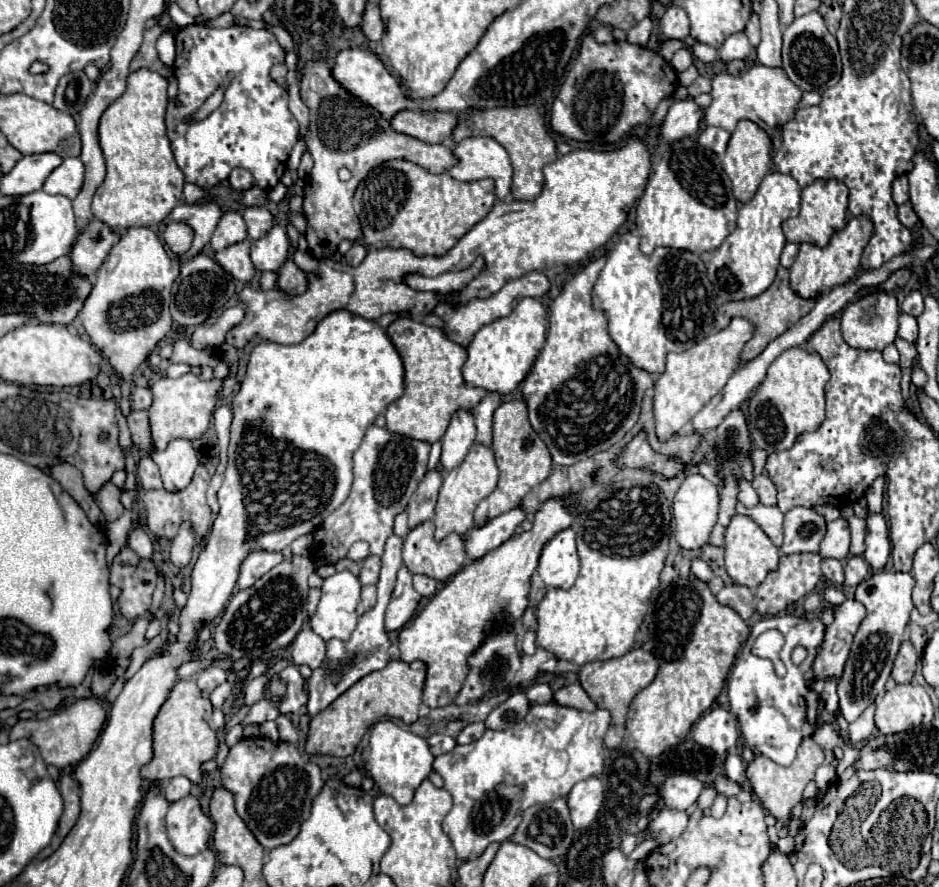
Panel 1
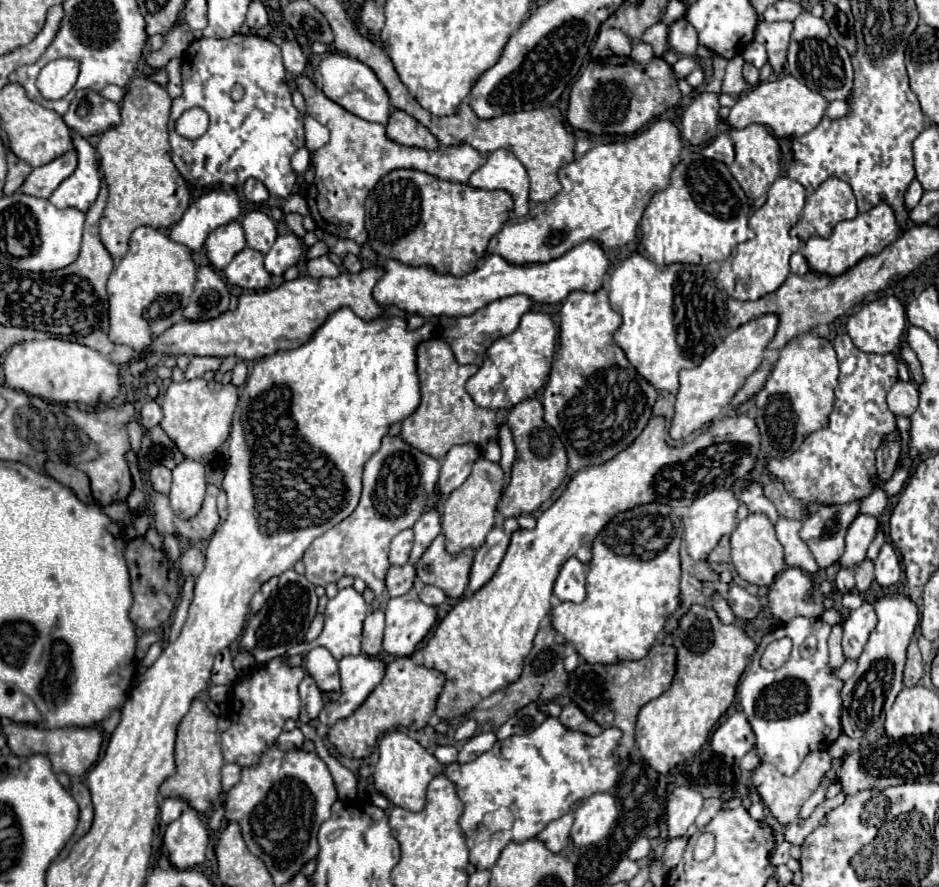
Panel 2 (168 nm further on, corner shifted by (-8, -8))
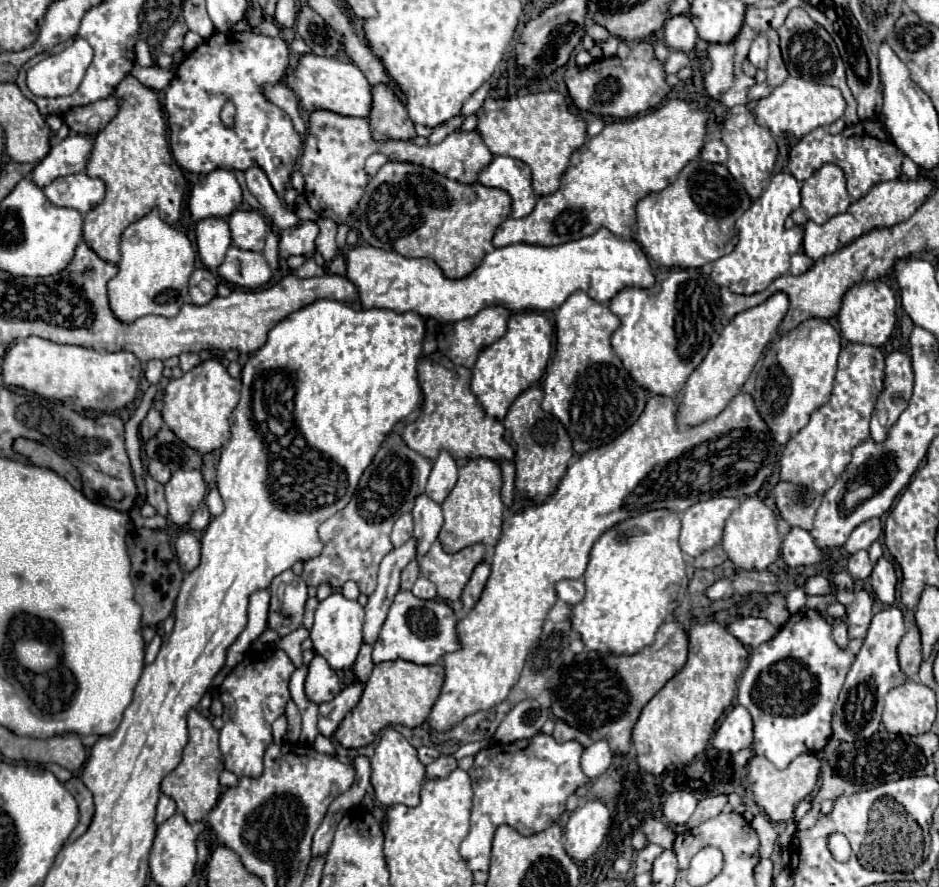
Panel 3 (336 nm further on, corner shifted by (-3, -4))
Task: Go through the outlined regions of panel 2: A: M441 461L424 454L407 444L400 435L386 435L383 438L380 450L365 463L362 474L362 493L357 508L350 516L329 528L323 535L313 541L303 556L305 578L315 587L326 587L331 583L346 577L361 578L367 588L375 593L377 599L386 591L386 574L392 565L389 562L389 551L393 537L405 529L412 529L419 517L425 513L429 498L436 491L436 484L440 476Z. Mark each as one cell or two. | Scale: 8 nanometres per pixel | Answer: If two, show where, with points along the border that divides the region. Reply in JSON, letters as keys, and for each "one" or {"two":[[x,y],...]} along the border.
{"A":"one"}

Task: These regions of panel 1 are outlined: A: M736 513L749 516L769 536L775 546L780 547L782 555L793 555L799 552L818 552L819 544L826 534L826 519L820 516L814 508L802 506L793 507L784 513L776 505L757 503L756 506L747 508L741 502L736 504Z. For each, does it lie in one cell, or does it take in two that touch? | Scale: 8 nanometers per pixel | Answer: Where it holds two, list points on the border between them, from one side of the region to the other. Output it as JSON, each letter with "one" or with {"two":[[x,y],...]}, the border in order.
{"A":{"two":[[784,513],[781,525],[782,539],[780,546]]}}

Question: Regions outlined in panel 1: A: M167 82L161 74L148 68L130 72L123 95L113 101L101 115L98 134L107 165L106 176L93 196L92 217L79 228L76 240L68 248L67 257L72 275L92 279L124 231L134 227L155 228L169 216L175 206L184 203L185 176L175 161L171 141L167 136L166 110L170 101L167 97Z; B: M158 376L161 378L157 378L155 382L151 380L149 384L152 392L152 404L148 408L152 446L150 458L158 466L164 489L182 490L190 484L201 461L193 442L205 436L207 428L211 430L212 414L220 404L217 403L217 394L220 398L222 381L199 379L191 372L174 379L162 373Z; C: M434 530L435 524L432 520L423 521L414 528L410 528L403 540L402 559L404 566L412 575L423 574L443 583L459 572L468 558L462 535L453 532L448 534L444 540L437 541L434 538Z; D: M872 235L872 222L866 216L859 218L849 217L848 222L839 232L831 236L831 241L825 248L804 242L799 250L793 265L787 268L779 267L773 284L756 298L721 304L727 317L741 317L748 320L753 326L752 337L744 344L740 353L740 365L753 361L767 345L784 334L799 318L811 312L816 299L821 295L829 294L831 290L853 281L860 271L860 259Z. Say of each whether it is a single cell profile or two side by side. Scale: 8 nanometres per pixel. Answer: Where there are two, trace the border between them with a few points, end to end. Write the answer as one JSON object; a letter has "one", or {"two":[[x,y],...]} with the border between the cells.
{"A":{"two":[[92,216],[97,216],[121,233]]},"B":{"two":[[193,441],[184,437],[178,437],[162,449],[152,451]]},"C":"one","D":{"two":[[789,269],[789,287],[797,295],[805,299],[815,299]]}}

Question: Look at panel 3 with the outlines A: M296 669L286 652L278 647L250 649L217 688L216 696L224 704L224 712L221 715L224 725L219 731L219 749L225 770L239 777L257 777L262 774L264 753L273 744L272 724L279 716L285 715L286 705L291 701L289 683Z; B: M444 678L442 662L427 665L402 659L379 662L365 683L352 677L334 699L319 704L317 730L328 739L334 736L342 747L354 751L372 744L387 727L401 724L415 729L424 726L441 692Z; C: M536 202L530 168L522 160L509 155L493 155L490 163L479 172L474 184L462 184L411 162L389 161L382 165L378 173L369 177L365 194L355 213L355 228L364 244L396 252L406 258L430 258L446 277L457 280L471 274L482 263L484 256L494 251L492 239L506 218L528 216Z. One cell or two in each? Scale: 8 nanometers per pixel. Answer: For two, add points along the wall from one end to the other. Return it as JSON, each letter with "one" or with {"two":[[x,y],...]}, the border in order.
{"A":"one","B":{"two":[[364,683],[357,704],[340,721],[333,735]]},"C":{"two":[[477,182],[503,189],[511,199],[512,215]]}}

